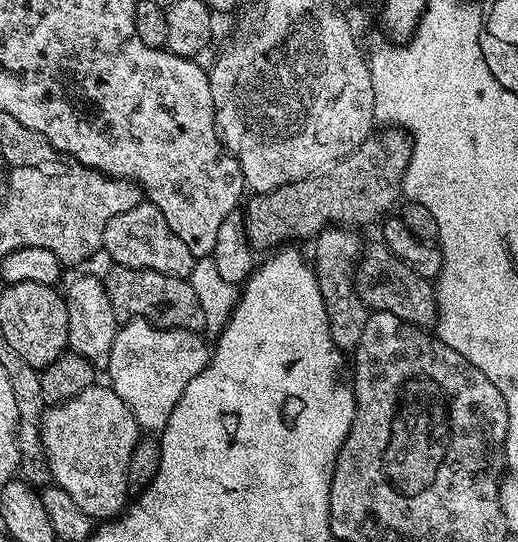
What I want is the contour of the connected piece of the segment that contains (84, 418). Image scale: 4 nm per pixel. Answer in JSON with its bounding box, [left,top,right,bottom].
[42,384,141,520]

